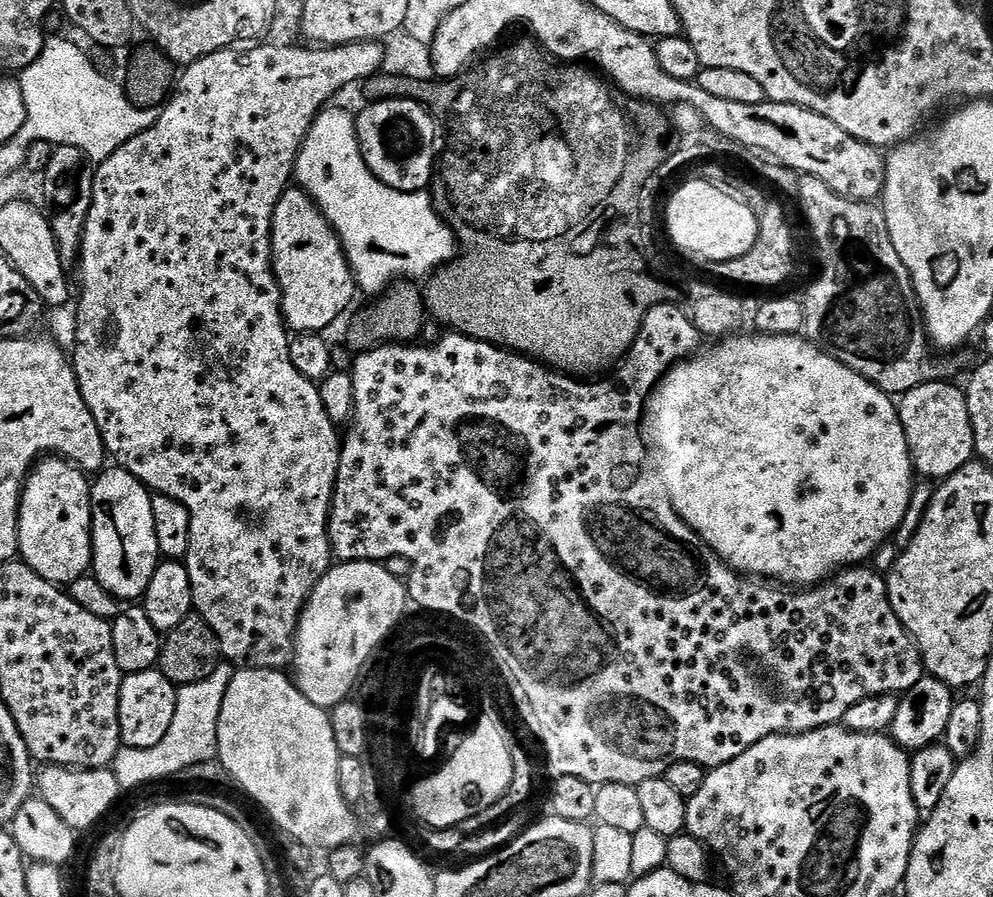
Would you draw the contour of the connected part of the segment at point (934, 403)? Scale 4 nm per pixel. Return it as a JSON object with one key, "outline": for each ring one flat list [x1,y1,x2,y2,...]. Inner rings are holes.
{"outline":[[942,380,920,384,899,397,898,411,912,455,912,466,919,475,921,472,928,480,942,482,962,470,962,466,973,463,976,443,970,422,968,397,963,387,955,388,952,382]]}

